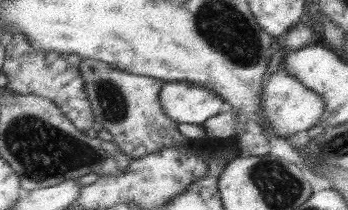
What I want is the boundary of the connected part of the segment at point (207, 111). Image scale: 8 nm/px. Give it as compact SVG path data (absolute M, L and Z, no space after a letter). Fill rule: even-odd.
M187 82L165 83L159 94L160 104L170 120L177 124L202 125L228 106L208 87Z

